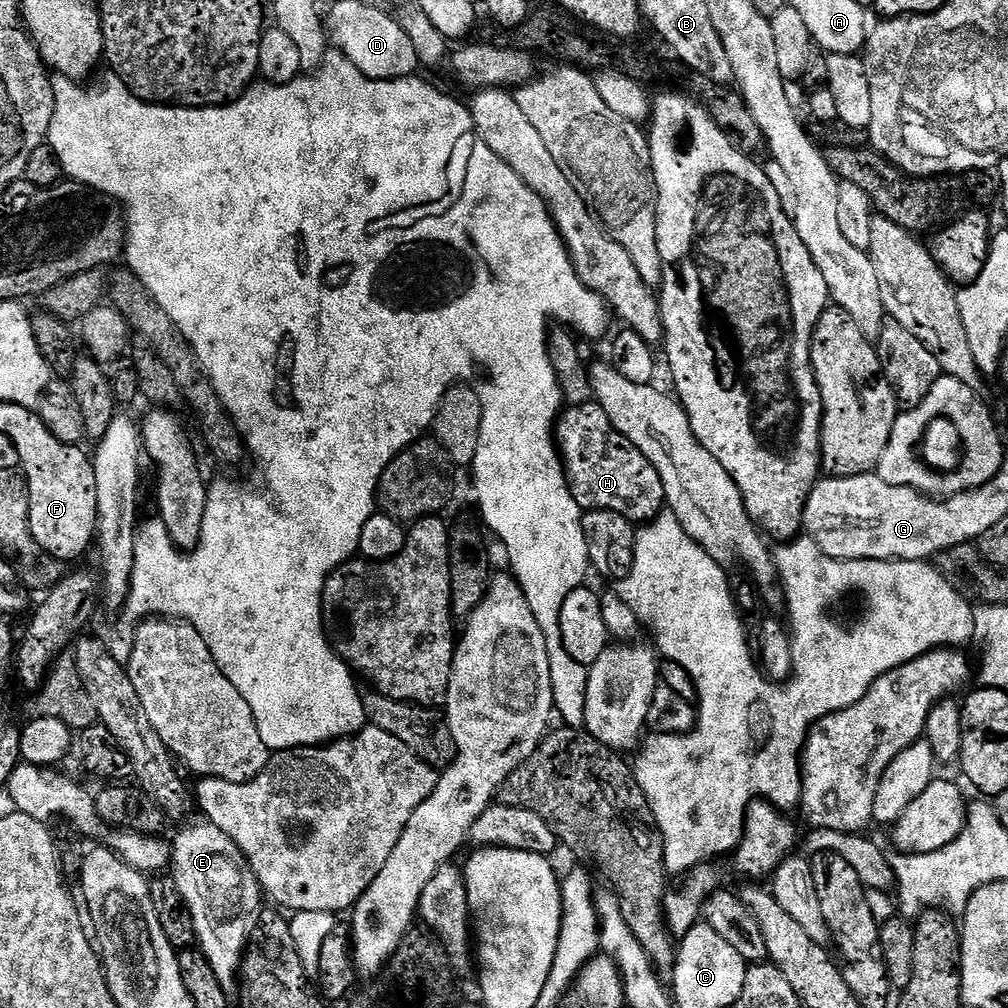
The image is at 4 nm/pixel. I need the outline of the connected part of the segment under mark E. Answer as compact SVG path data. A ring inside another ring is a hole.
M207 822L187 824L183 825L185 828L177 834L176 840L171 841L170 875L176 882L178 894L182 894L184 905L190 910L190 918L194 920L198 950L207 958L210 966L214 966L218 982L222 982L224 988L231 989L237 983L240 963L244 960L244 950L249 947L250 937L262 912L260 883L242 850L230 838L226 838L226 834L218 830L218 826Z

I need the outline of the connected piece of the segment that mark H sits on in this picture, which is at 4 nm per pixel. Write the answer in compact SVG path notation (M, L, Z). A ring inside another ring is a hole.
M591 402L565 407L554 429L560 459L564 461L564 473L568 488L574 494L582 510L608 510L622 514L634 526L643 526L665 511L664 487L658 470L650 466L648 459L606 418L606 410Z

